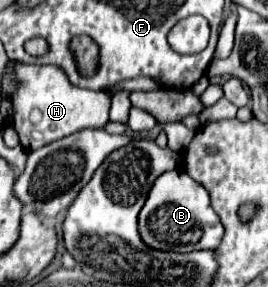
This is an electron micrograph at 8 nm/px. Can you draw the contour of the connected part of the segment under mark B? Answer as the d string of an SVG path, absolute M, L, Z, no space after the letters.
M173 169L157 177L147 201L139 213L139 233L145 245L157 251L189 253L199 249L215 249L223 237L223 225L209 203L209 193L185 171Z

